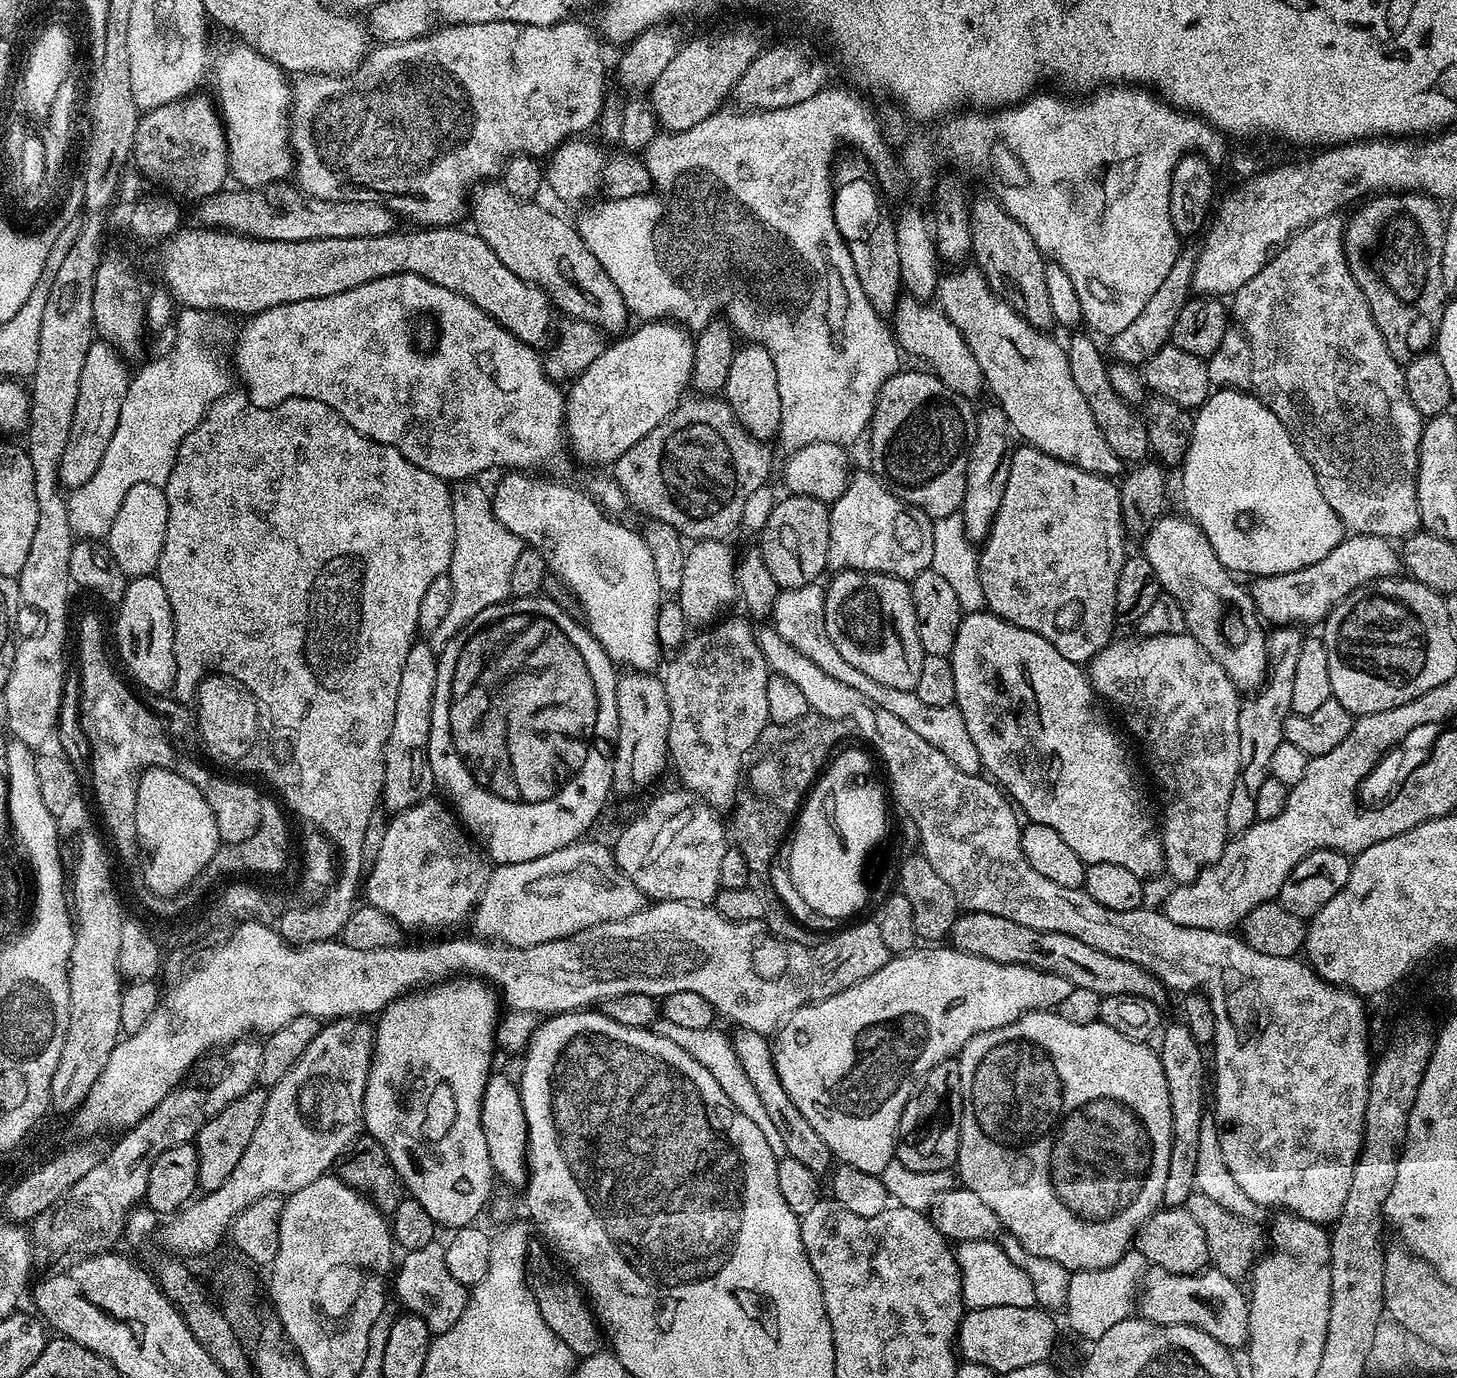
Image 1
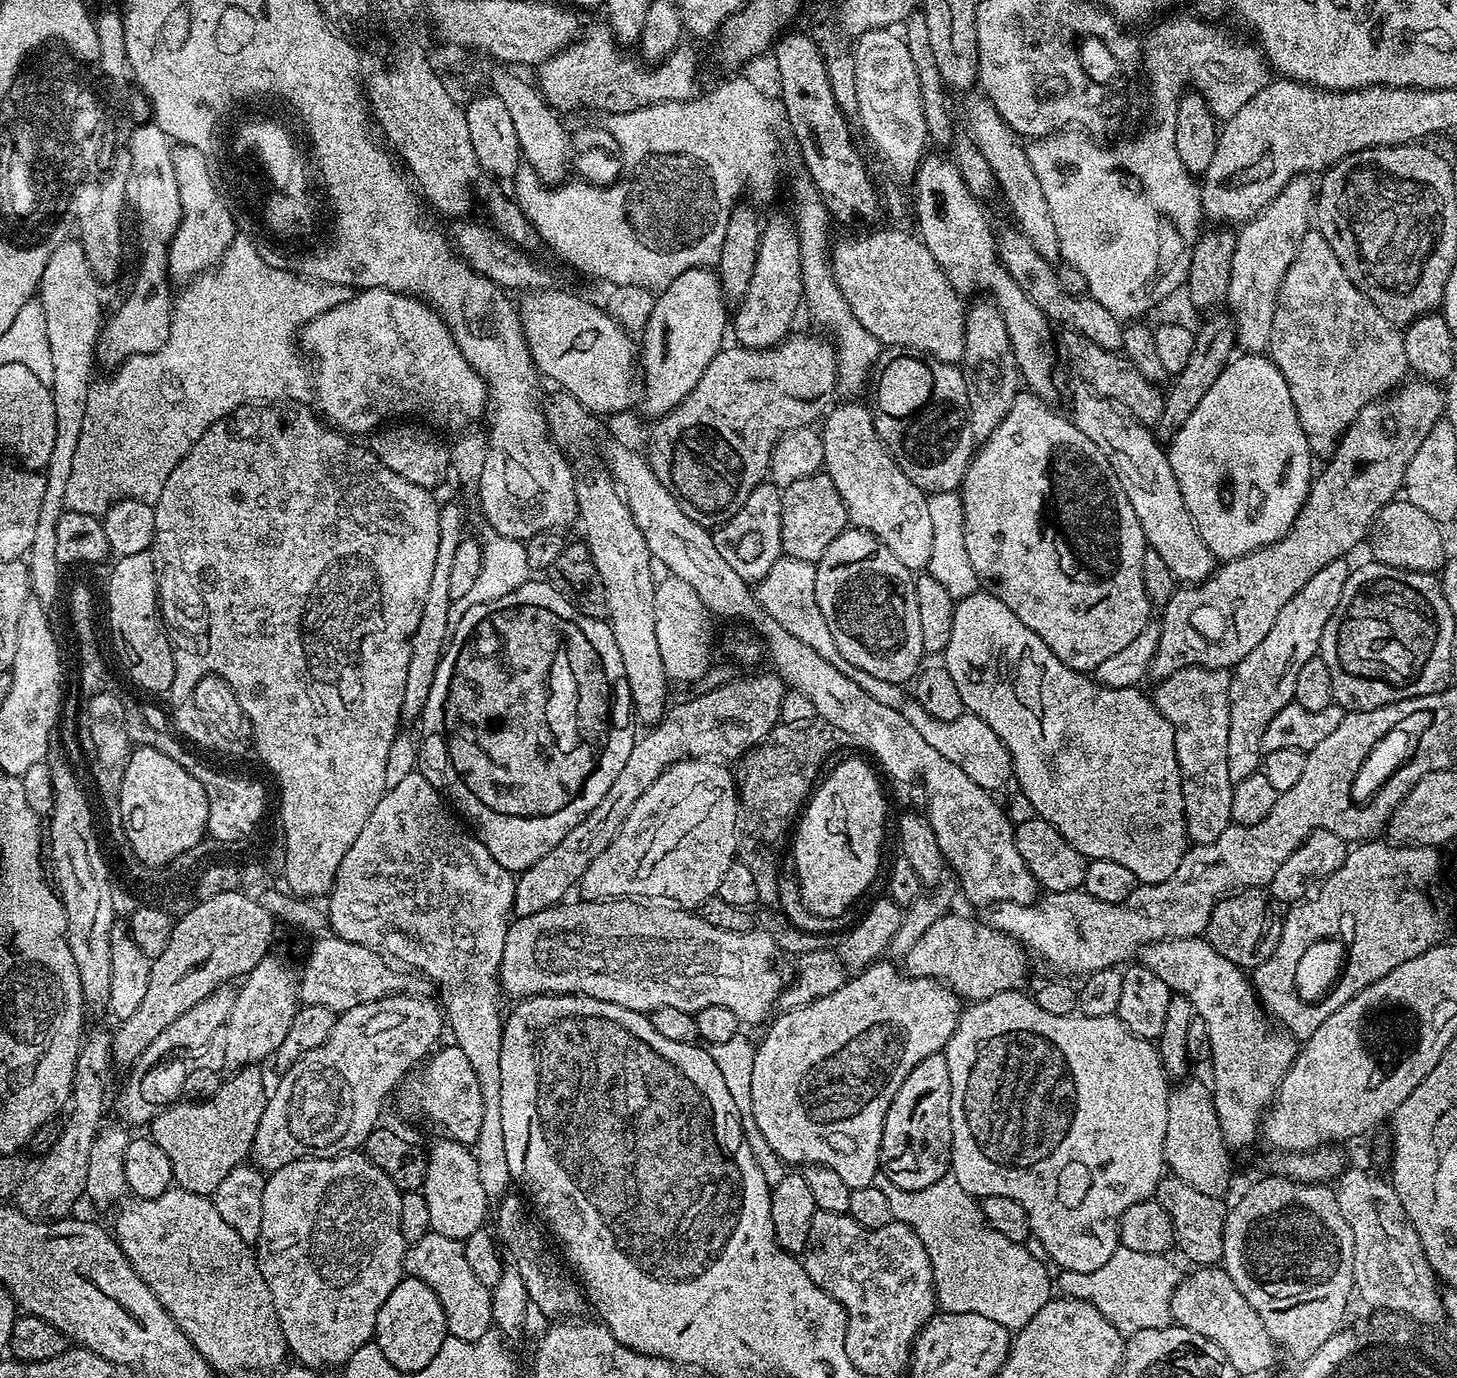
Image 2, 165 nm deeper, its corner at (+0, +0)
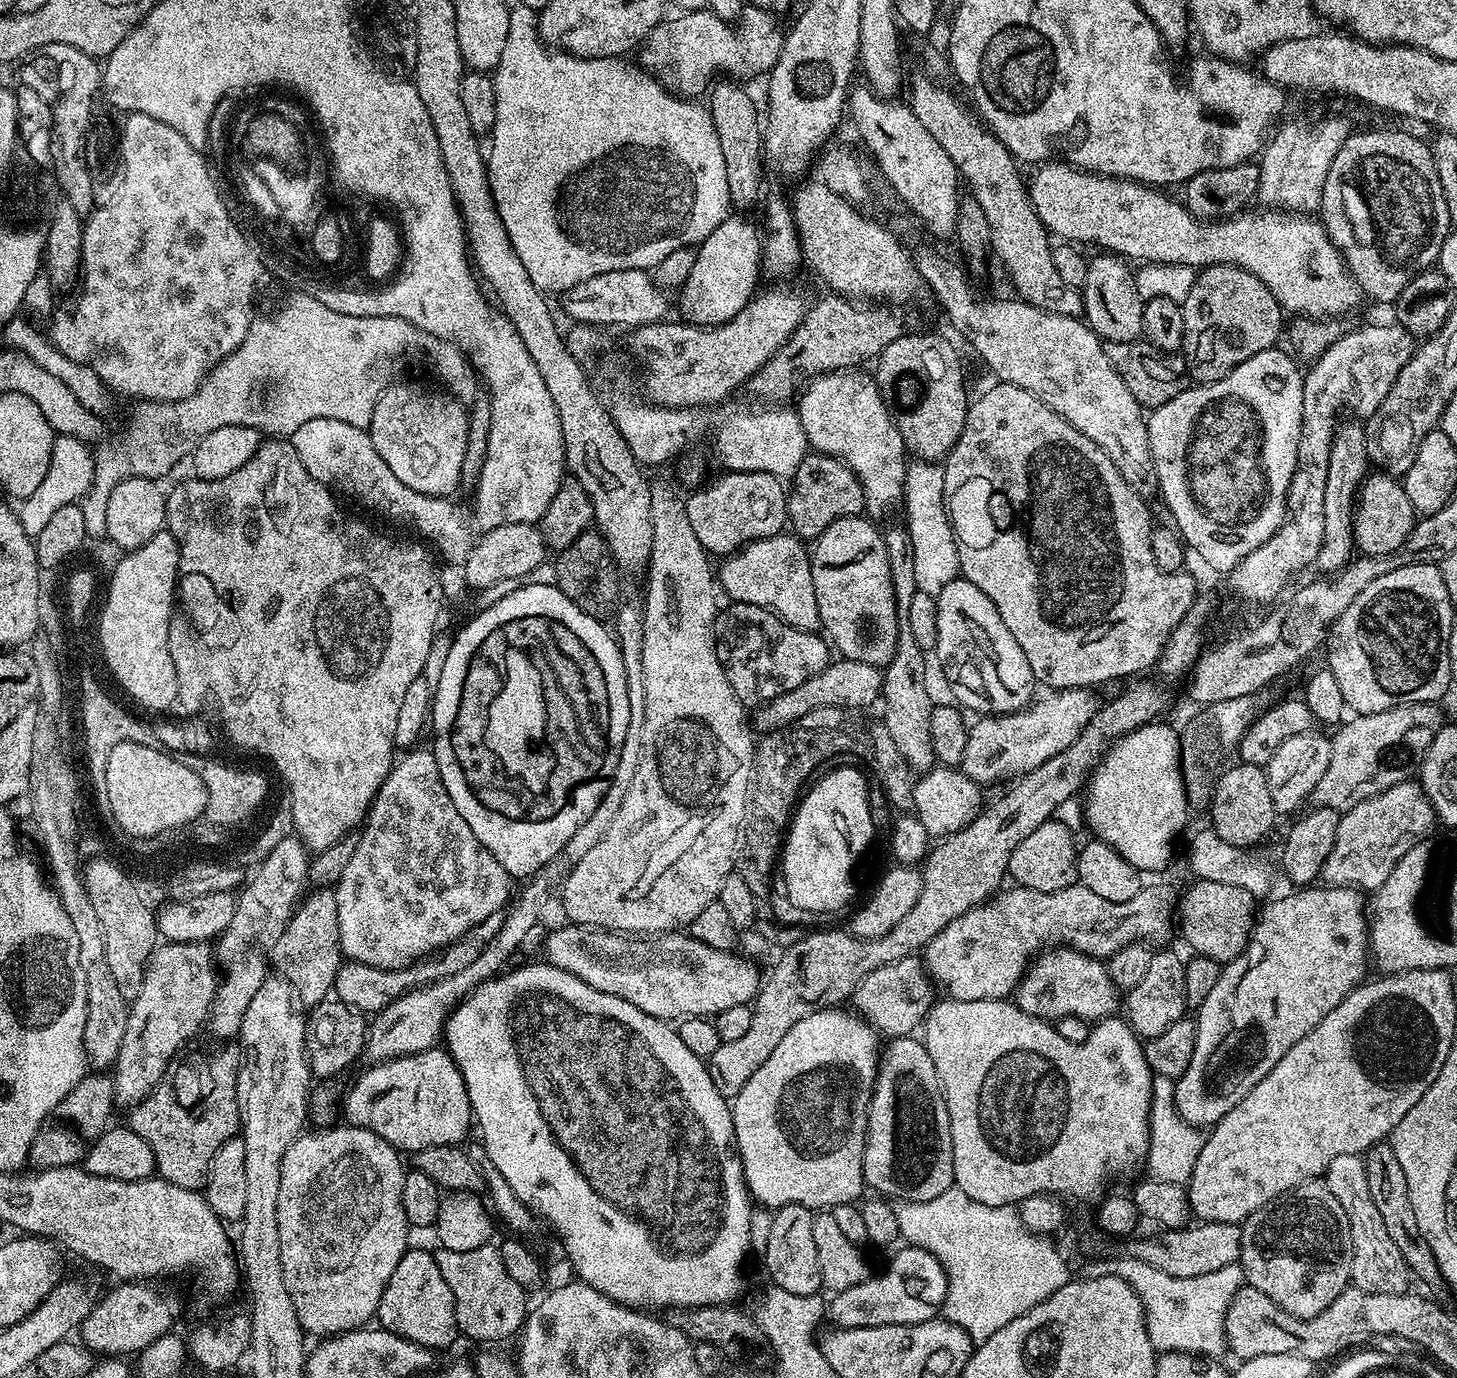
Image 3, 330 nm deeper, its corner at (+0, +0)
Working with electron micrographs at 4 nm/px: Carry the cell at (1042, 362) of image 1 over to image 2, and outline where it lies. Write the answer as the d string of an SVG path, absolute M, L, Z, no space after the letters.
M925 155L920 161L920 169L916 171L914 189L916 188L916 220L920 223L918 235L924 241L926 250L934 254L934 262L946 274L950 286L955 292L960 293L961 297L972 298L975 292L989 292L991 302L996 305L1001 317L1004 320L1006 334L1010 340L1012 354L1016 359L1016 369L1020 372L1021 381L1026 385L1027 391L1033 396L1040 397L1045 402L1052 402L1056 396L1056 384L1052 381L1052 367L1056 360L1052 357L1052 332L1050 321L1047 316L1022 294L1022 288L1014 278L1004 268L1004 263L1000 261L1000 255L996 252L997 233L992 233L992 228L988 225L988 220L984 217L984 212L980 209L981 201L970 194L966 182L962 182L960 169L956 167L951 159L943 160L940 156Z

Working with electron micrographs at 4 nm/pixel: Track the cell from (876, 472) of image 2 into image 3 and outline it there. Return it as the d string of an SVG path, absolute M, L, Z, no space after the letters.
M864 370L825 372L807 381L799 400L800 421L809 445L817 453L841 460L854 473L864 491L867 515L877 518L895 504L897 507L904 499L906 449L875 379Z

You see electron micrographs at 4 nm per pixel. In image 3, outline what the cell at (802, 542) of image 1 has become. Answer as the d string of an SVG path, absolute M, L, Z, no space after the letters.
M823 454L805 456L796 473L790 478L786 495L791 531L808 542L815 541L838 518L859 516L865 511L864 491L858 478L841 460Z

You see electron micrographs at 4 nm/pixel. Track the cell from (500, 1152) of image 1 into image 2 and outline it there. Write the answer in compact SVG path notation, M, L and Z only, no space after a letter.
M455 1046L444 1047L437 1047L419 1065L416 1081L408 1088L408 1100L418 1115L428 1115L438 1127L444 1128L447 1139L470 1146L478 1138L478 1130L482 1130L482 1090L466 1054Z

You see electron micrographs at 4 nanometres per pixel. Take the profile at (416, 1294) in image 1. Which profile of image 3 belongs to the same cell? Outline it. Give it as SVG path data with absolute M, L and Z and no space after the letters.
M489 1242L478 1246L478 1250L446 1250L437 1247L434 1255L438 1262L438 1270L442 1270L442 1278L446 1278L446 1286L450 1286L450 1294L454 1294L456 1307L456 1327L472 1340L480 1342L496 1342L504 1340L521 1331L524 1321L528 1319L530 1303L526 1290L510 1278L500 1256L500 1249Z

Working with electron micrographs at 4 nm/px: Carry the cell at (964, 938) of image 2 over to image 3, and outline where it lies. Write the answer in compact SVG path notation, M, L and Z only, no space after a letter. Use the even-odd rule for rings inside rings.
M919 955L907 956L898 962L890 962L886 966L878 966L857 986L850 997L851 1007L859 1016L875 1028L884 1038L912 1036L923 1025L924 1017L934 1003L932 984L926 965ZM929 980L929 981L928 981ZM856 1007L856 1008L855 1008Z

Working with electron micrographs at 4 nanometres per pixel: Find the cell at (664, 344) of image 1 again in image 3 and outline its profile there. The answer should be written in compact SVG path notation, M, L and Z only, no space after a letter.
M740 214L729 215L728 219L722 221L705 238L704 243L696 248L694 270L690 270L690 278L686 278L683 288L679 289L680 308L684 311L683 319L697 326L724 324L730 318L734 318L738 310L748 305L758 291L756 279L762 276L762 232L757 225L756 229L750 221L736 215Z

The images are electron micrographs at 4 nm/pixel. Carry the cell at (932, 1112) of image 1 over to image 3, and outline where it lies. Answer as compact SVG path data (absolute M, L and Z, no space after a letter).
M898 1036L889 1039L883 1049L868 1107L864 1182L881 1197L896 1202L930 1202L930 1198L938 1198L938 1194L953 1187L950 1114L923 1039Z

